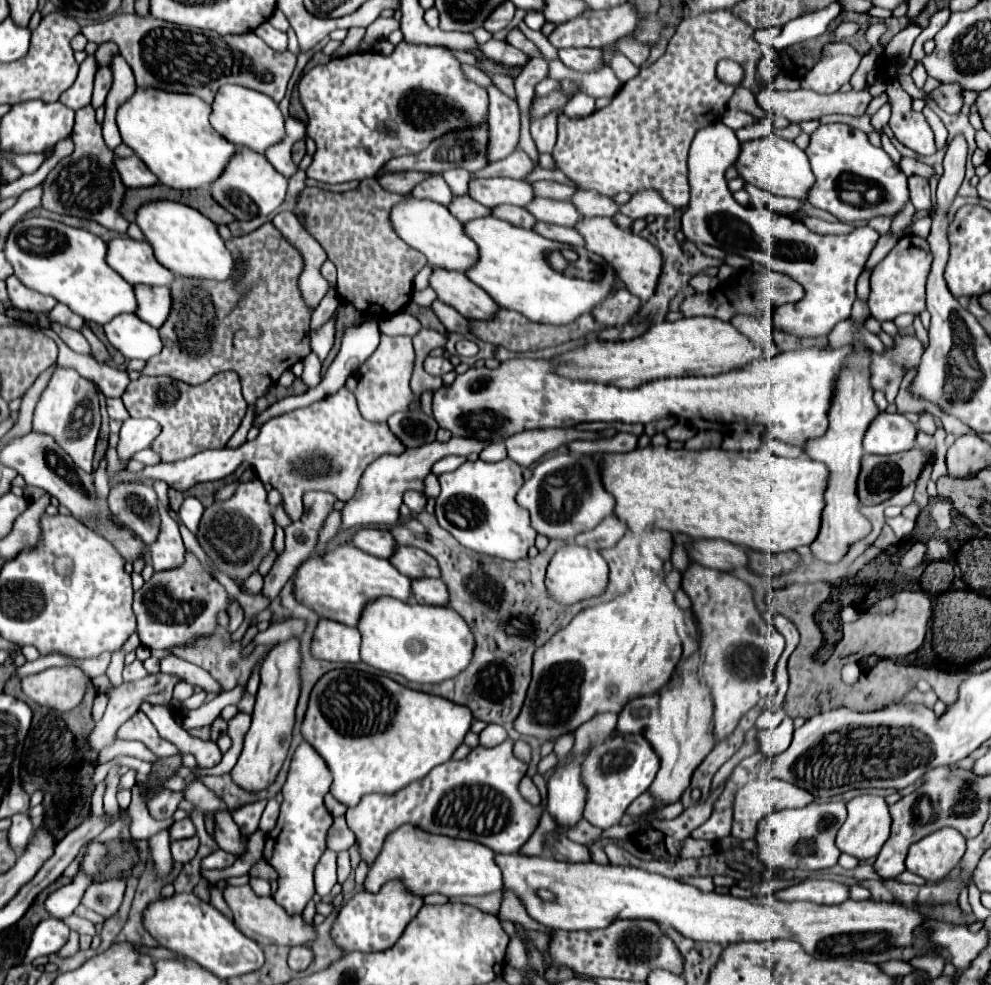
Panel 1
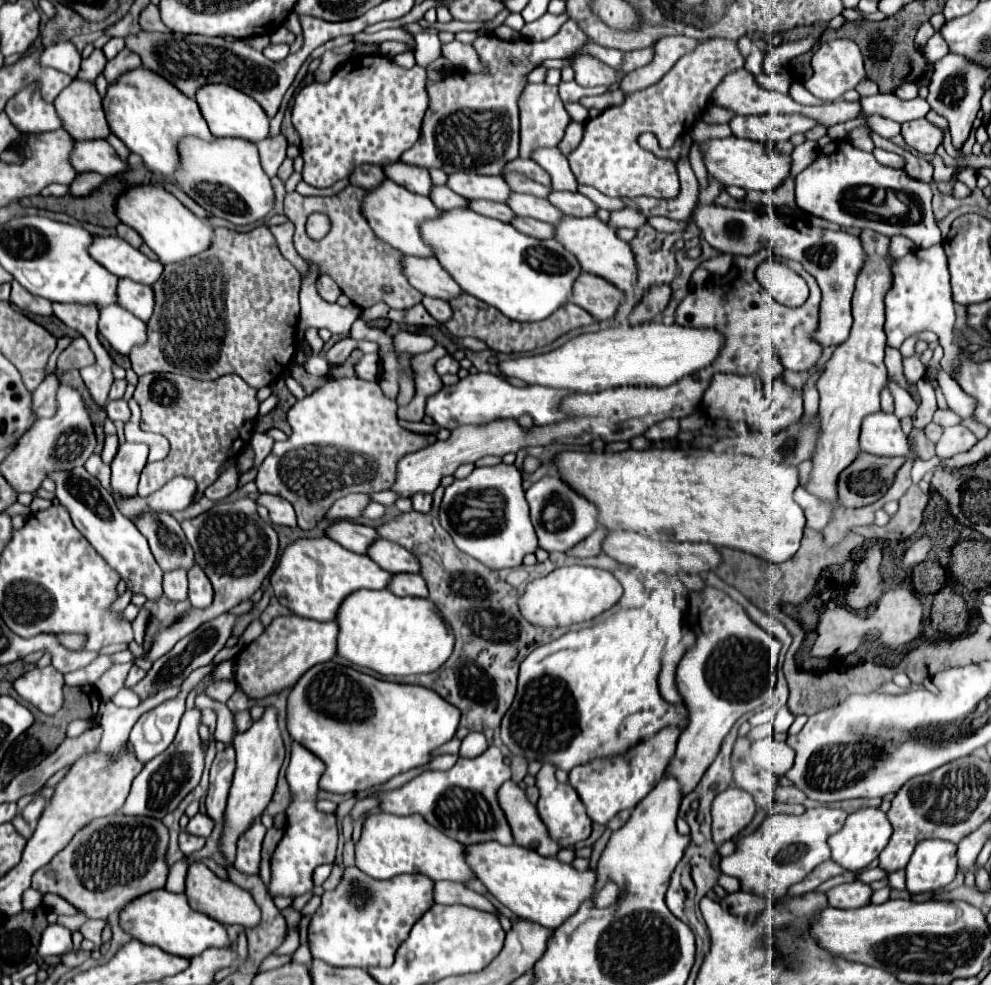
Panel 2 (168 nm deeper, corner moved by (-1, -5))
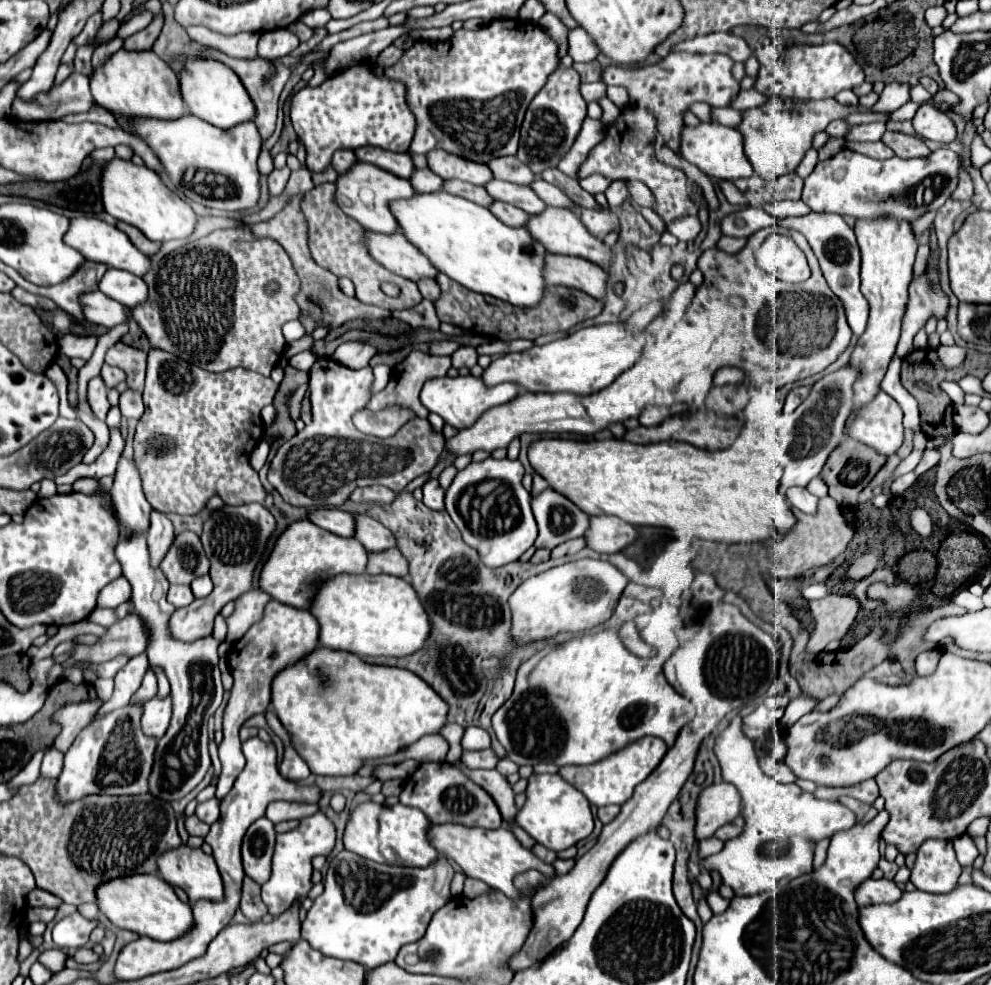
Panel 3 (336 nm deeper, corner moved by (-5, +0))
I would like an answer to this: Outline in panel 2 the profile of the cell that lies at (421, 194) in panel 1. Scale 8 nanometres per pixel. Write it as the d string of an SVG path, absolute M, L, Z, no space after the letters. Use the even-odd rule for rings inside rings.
M395 161L395 163L387 165L387 167L383 167L383 173L391 181L395 181L397 185L401 185L401 187L413 191L413 193L419 193L419 195L429 195L431 187L433 187L427 169L407 165L403 161Z

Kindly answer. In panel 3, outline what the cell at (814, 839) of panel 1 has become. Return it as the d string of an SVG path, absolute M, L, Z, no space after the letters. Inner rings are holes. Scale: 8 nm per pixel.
M735 716L729 728L717 738L715 754L723 768L723 780L731 782L743 798L745 830L741 836L727 840L719 854L705 858L703 868L719 870L723 884L729 884L735 890L735 896L775 890L779 884L811 872L817 842L831 838L835 832L847 830L857 822L847 806L817 800L797 784L781 784L767 776L759 766L753 742L741 732L739 716Z

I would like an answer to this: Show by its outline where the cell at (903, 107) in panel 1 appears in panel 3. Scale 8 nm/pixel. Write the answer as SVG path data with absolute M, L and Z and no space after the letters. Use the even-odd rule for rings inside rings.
M921 104L915 118L913 118L913 128L919 138L939 142L939 144L949 144L955 140L955 124L953 120L943 114L941 110L933 108L931 104Z

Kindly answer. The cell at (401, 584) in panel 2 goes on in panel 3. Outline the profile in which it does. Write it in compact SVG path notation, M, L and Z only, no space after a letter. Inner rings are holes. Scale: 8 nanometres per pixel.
M395 548L385 550L385 552L377 552L377 554L369 554L367 572L407 578L407 558Z

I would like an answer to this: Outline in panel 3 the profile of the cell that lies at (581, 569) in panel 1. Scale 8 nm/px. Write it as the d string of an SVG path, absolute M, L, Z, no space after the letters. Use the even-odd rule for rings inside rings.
M589 558L541 572L525 580L509 598L513 610L513 638L527 644L537 638L551 638L559 632L595 628L611 618L627 582L627 576L613 564Z

